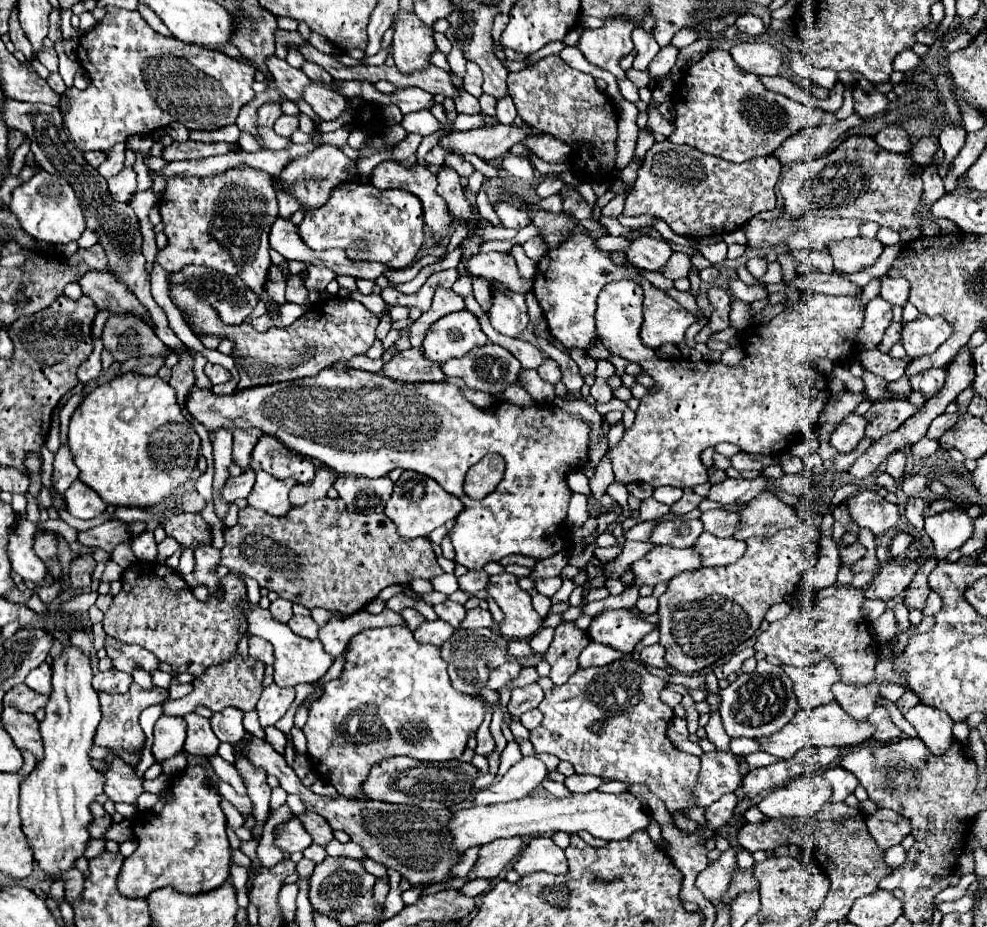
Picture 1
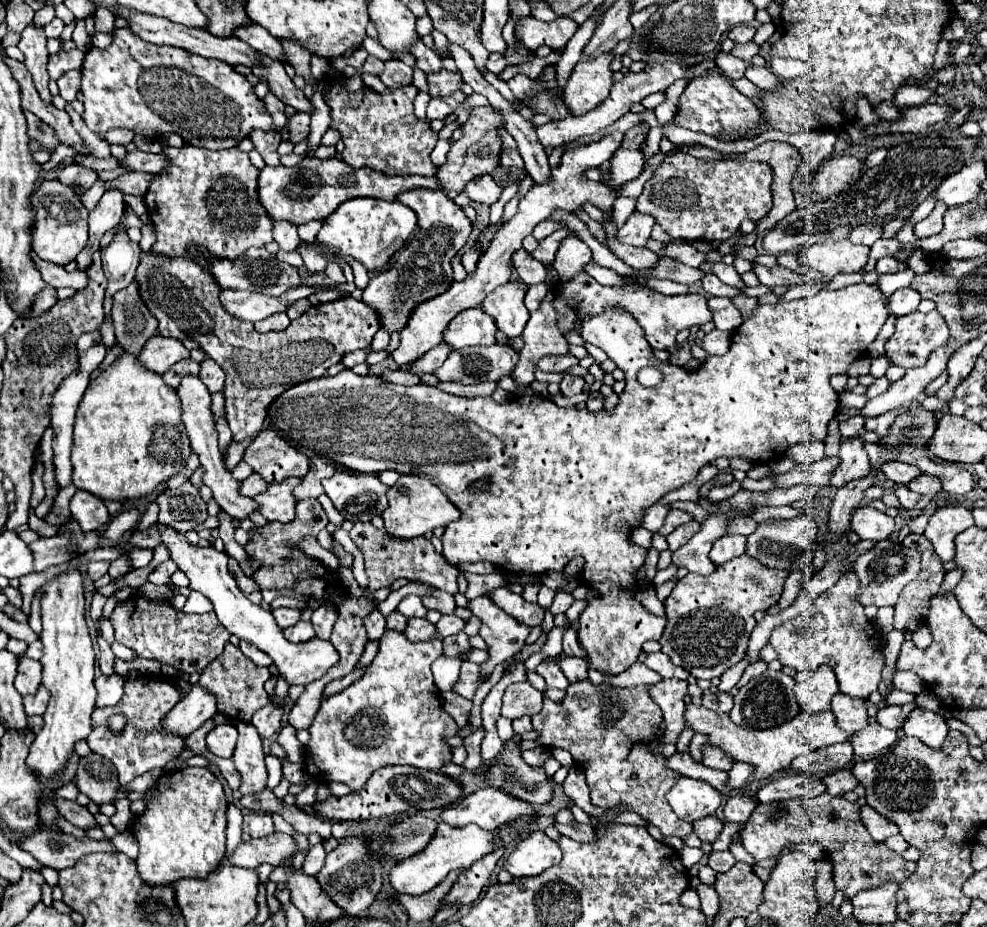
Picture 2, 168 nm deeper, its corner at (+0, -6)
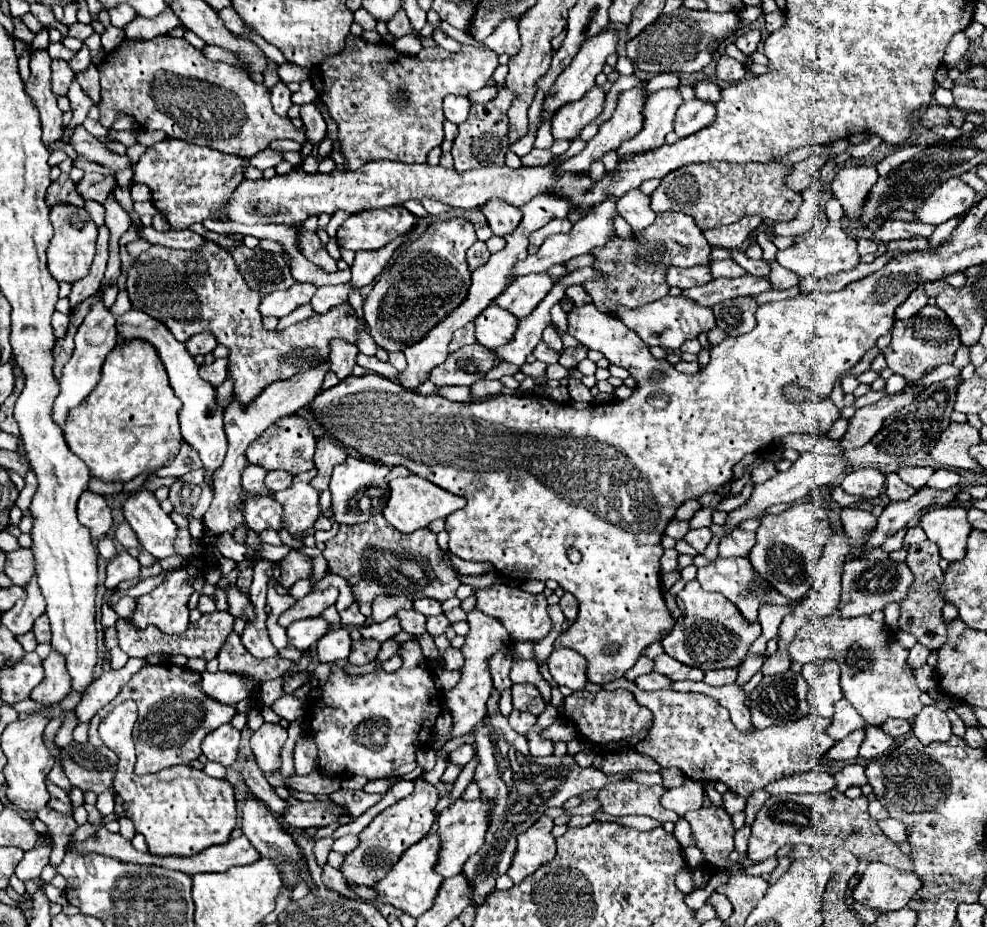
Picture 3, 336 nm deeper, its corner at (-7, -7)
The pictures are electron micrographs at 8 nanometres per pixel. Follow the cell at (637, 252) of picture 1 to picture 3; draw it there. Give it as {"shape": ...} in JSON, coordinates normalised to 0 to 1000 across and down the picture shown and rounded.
{"shape":[[[647,203],[637,205],[625,216],[625,229],[639,242],[643,250],[656,246],[664,237],[664,229],[660,227],[660,214],[653,211]]]}

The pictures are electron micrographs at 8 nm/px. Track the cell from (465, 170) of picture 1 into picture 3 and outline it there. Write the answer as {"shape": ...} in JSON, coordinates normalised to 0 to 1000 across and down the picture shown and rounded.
{"shape":[[[493,220],[487,229],[491,231],[495,246],[502,255],[520,252],[528,239],[528,227],[516,224],[516,220]]]}

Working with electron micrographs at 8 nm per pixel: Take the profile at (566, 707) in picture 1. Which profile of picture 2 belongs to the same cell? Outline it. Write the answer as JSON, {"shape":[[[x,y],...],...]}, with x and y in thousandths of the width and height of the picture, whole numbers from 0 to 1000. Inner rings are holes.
{"shape":[[[598,732],[580,737],[573,743],[573,750],[567,758],[551,754],[549,767],[539,773],[541,789],[545,791],[543,799],[553,808],[578,810],[582,823],[588,825],[588,830],[594,836],[594,845],[598,849],[600,868],[620,871],[626,866],[634,866],[640,871],[640,875],[648,877],[652,883],[657,883],[661,890],[665,890],[673,903],[683,901],[683,903],[693,905],[695,901],[703,899],[703,892],[701,892],[701,888],[687,883],[675,864],[675,855],[679,853],[679,849],[683,849],[683,845],[687,845],[693,836],[679,830],[675,825],[677,819],[661,808],[663,791],[671,778],[673,778],[673,771],[671,771],[669,763],[659,754],[657,739],[644,739],[644,741],[622,741],[622,739],[614,739],[614,737],[602,739]],[[614,767],[620,771],[620,778],[614,778],[614,773],[612,773]]]}

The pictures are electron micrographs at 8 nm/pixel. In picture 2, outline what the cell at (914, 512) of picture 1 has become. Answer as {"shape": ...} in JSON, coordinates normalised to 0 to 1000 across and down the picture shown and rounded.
{"shape":[[[908,523],[908,525],[906,525],[906,532],[908,532],[908,536],[912,538],[912,543],[914,543],[918,549],[928,547],[928,543],[930,543],[930,538],[932,538],[932,534],[926,534],[926,530],[922,530],[918,523]]]}

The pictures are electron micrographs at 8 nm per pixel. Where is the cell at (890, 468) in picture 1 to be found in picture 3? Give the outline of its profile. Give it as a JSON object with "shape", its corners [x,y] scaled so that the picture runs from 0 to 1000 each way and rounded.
{"shape":[[[923,503],[909,507],[911,516],[913,516],[917,522],[921,522],[923,526],[927,526],[927,529],[935,526],[945,509],[947,509],[945,505],[923,505]]]}

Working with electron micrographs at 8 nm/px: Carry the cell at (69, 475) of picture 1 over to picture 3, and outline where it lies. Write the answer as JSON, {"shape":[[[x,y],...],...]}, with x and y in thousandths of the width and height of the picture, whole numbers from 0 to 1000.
{"shape":[[[104,324],[96,326],[90,334],[90,339],[86,341],[86,345],[82,347],[82,352],[78,354],[76,360],[76,380],[72,384],[72,388],[64,395],[64,406],[60,410],[62,414],[62,425],[56,431],[56,455],[60,460],[66,457],[68,447],[72,440],[76,440],[78,436],[82,436],[90,423],[98,416],[98,410],[102,408],[102,391],[106,388],[108,380],[114,378],[119,371],[119,356],[114,350],[114,339],[104,330]]]}

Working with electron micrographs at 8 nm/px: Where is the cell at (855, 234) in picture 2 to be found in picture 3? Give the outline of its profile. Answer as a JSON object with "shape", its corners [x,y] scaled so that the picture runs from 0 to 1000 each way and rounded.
{"shape":[[[899,237],[895,242],[895,246],[891,250],[887,250],[887,259],[889,261],[903,261],[903,259],[917,259],[917,257],[927,257],[927,255],[935,255],[941,259],[941,255],[945,252],[947,244],[945,242],[935,242],[931,237],[927,239],[907,239],[907,237]]]}

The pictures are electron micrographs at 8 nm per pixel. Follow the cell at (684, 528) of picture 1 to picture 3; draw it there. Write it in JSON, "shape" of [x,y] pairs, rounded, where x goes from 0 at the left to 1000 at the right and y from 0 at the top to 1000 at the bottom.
{"shape":[[[706,570],[706,572],[698,572],[694,583],[698,585],[698,589],[702,589],[706,593],[706,598],[712,598],[712,593],[716,591],[718,583],[720,583],[720,572],[718,570]]]}

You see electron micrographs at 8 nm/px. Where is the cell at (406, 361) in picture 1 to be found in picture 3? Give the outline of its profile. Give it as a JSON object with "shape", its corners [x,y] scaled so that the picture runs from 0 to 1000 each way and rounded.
{"shape":[[[475,347],[471,354],[467,354],[467,356],[463,356],[463,358],[459,360],[459,367],[457,367],[457,371],[455,371],[455,378],[461,380],[461,378],[465,378],[465,375],[469,375],[469,373],[473,373],[473,371],[481,371],[481,369],[483,369],[483,367],[481,367],[481,350]]]}

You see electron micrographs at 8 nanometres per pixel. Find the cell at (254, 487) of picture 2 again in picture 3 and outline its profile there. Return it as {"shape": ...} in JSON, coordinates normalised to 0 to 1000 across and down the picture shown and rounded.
{"shape":[[[273,509],[271,511],[271,522],[273,522],[273,529],[281,531],[281,529],[287,529],[287,526],[293,526],[295,524],[295,518],[297,513],[293,513],[293,509]]]}

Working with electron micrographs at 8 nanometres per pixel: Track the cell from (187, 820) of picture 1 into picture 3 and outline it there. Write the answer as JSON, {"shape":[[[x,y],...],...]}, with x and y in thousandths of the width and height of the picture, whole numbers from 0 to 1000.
{"shape":[[[127,755],[102,777],[100,794],[104,803],[112,807],[121,818],[114,850],[125,861],[129,882],[135,887],[137,895],[147,902],[151,919],[167,923],[169,921],[194,923],[212,913],[228,910],[228,906],[234,904],[240,885],[236,848],[230,841],[214,839],[206,831],[194,826],[175,826],[151,837],[135,835],[133,790],[137,777],[139,777],[139,759],[135,755]]]}

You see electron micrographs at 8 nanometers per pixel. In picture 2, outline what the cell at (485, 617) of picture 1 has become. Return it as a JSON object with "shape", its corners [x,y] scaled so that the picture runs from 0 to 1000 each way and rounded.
{"shape":[[[450,663],[450,666],[442,672],[446,687],[464,685],[464,683],[470,679],[470,674],[472,674],[472,670],[466,668],[466,666],[462,666],[462,663]]]}

